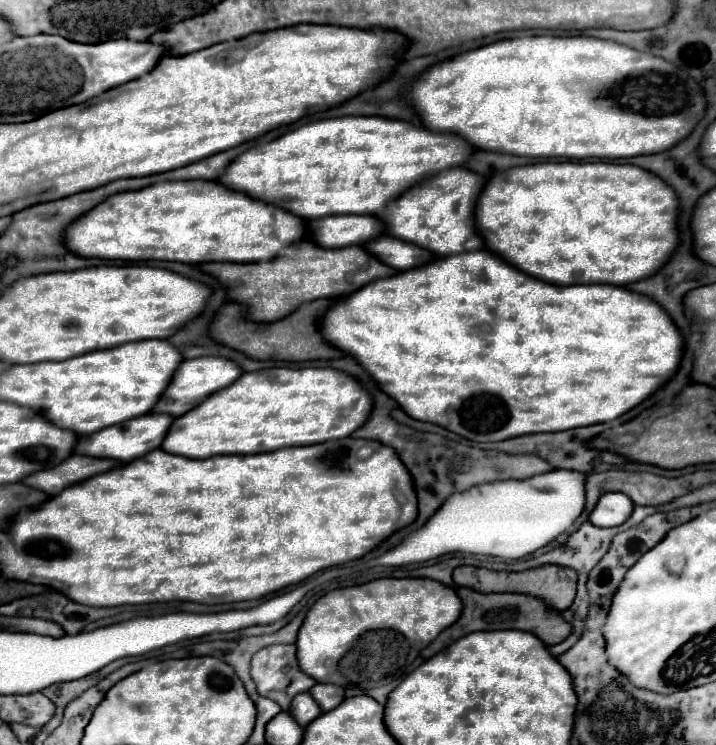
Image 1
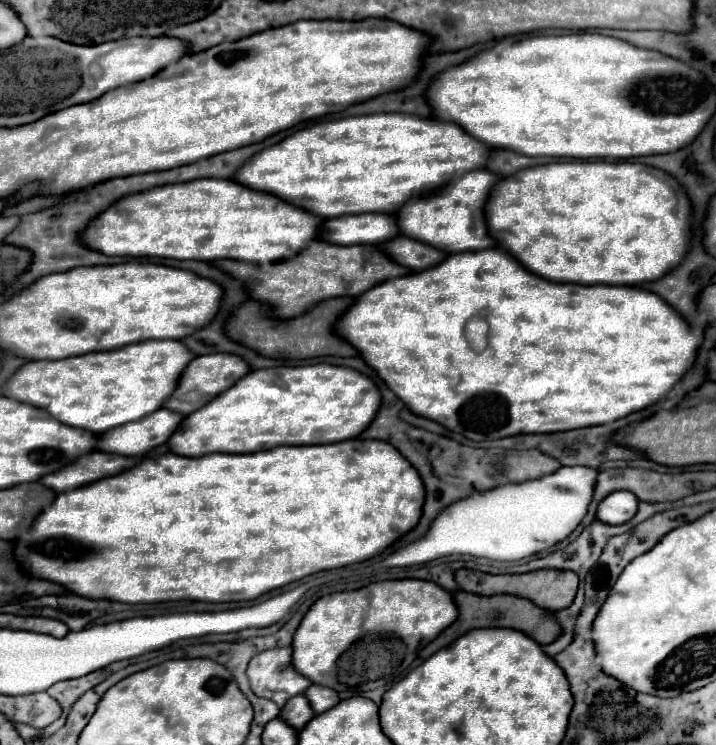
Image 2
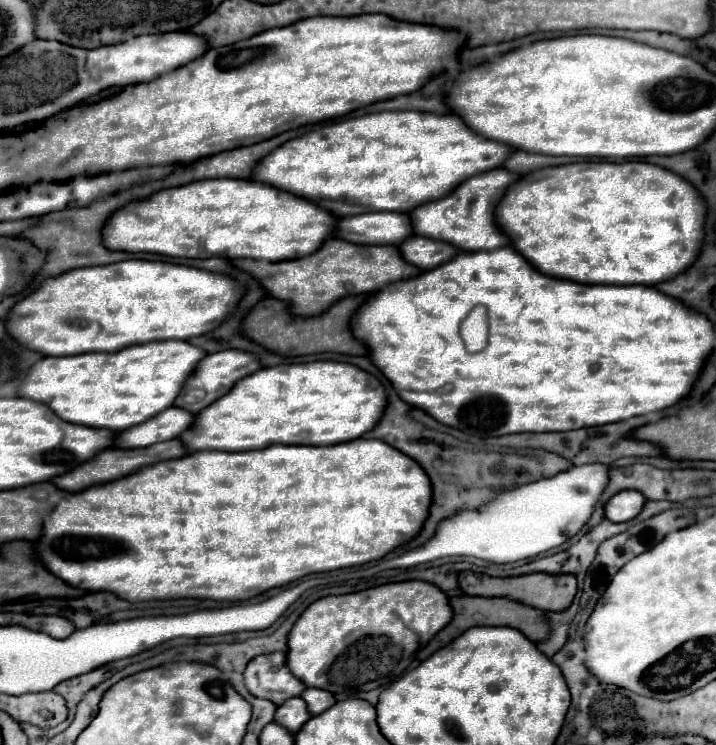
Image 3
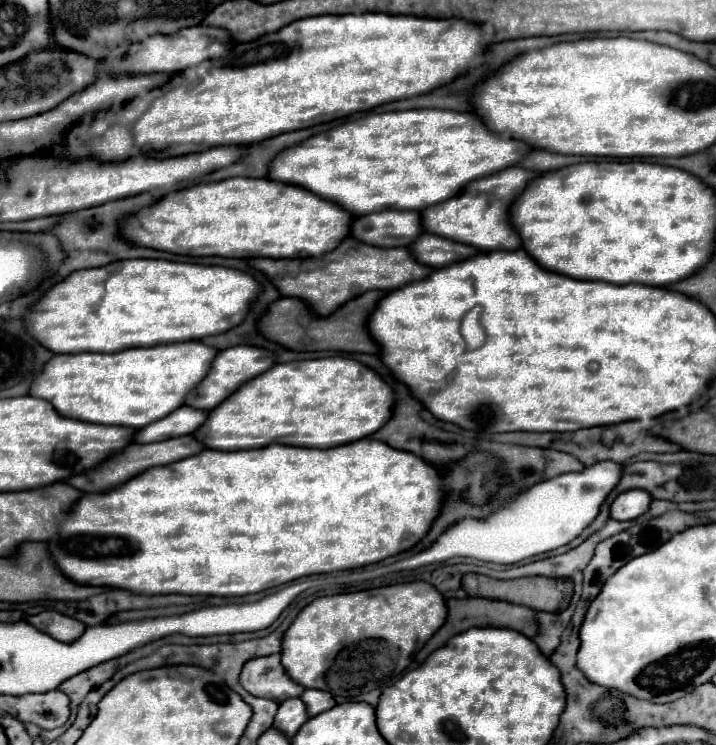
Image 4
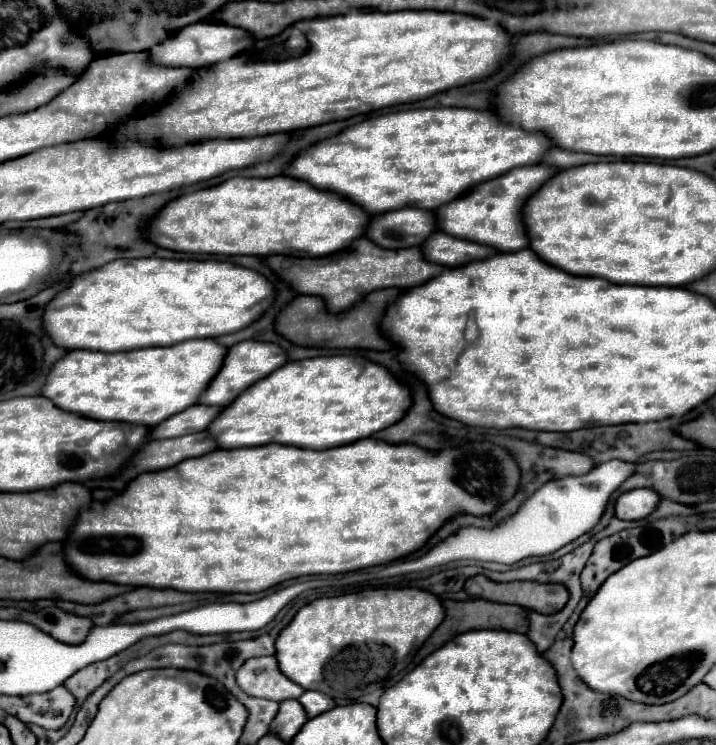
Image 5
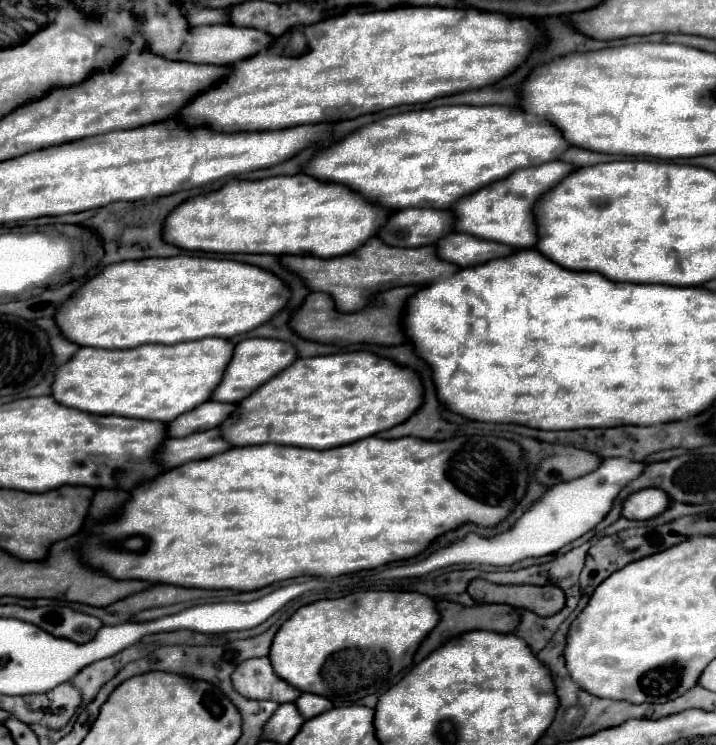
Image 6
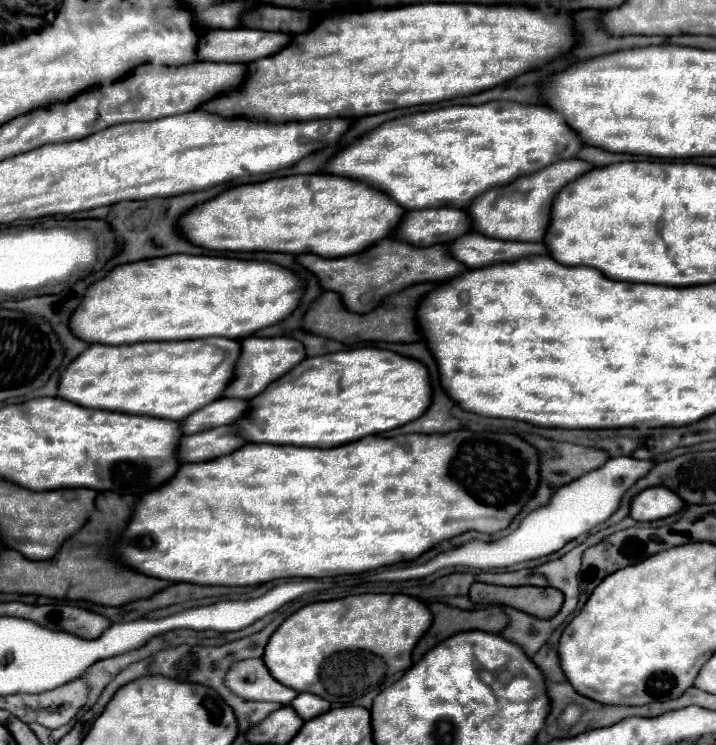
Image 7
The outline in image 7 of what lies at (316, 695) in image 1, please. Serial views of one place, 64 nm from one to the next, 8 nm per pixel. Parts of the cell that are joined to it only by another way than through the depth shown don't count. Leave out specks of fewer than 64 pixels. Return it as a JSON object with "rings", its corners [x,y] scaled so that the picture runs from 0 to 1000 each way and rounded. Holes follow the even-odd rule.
{"rings":[[[416,932],[411,940],[408,940],[408,950],[413,953],[413,958],[422,964],[422,966],[433,966],[433,964],[441,964],[453,956],[461,953],[461,942],[455,942],[453,937],[441,934],[441,932]]]}

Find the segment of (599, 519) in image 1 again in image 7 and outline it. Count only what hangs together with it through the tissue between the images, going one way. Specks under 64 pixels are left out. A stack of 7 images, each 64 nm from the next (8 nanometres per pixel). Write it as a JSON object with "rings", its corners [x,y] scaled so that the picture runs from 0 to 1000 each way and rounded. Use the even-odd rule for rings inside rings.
{"rings":[[[913,652],[894,660],[880,677],[880,693],[891,701],[911,701],[953,687],[958,674],[950,674],[930,652]]]}

